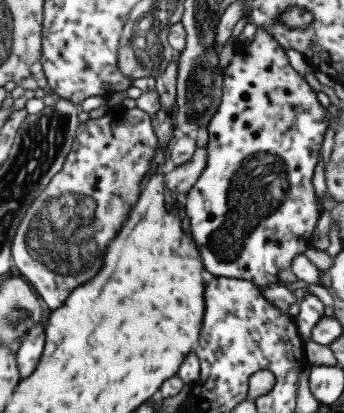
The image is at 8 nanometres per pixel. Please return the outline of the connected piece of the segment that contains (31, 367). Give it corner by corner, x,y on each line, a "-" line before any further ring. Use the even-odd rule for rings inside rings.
37,322
20,341
16,358
19,367
20,377
26,379
37,368
39,358
42,356
46,343
46,327
43,323

